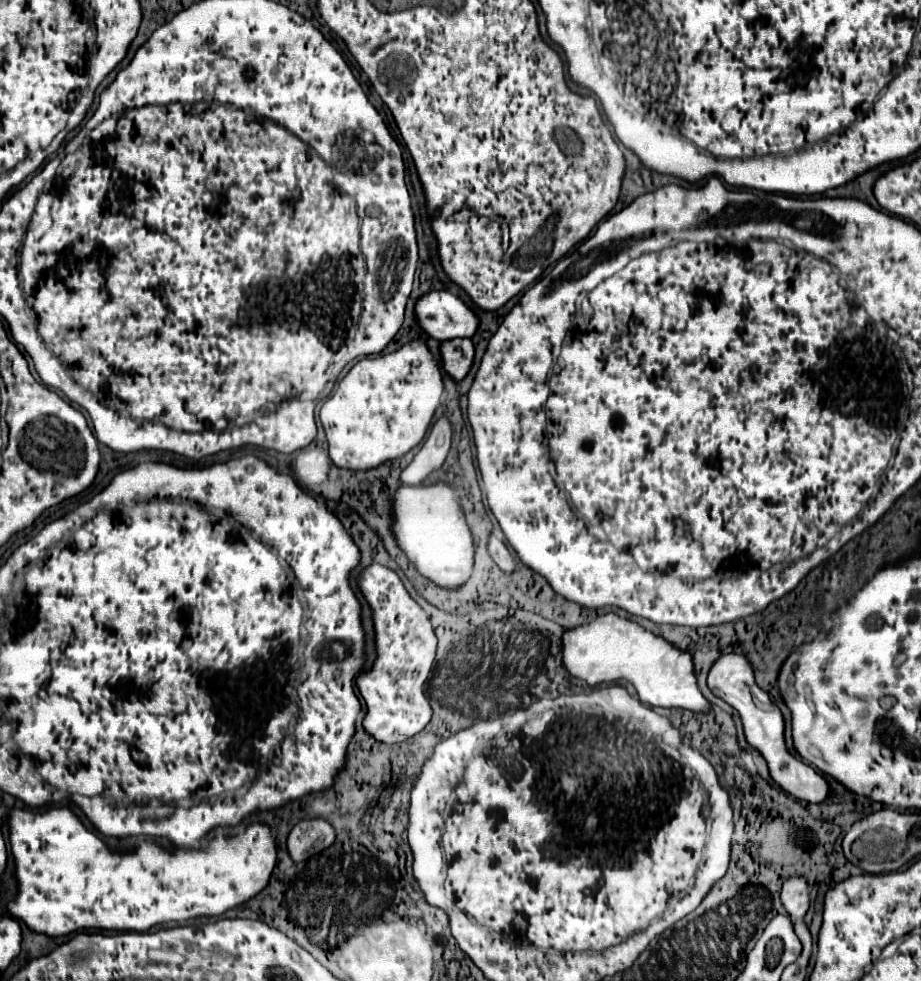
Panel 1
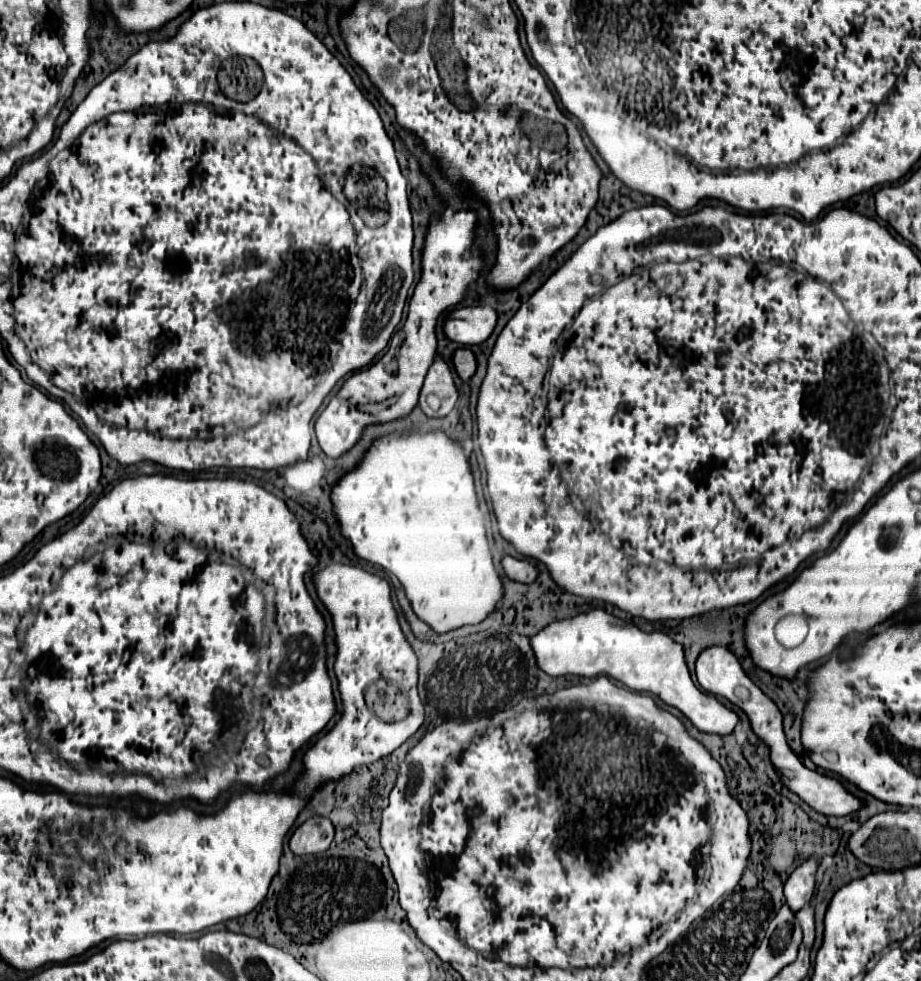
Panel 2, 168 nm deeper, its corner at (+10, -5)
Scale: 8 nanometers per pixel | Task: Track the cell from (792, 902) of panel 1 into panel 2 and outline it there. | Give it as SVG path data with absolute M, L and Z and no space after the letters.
M808 858L790 874L784 886L784 894L786 894L788 906L794 912L798 912L812 898L816 888L816 872L818 872L818 860Z

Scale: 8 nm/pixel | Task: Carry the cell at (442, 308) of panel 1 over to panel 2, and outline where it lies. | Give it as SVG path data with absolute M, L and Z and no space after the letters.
M490 306L456 308L444 322L444 332L458 344L482 344L490 338L498 322L498 312Z

